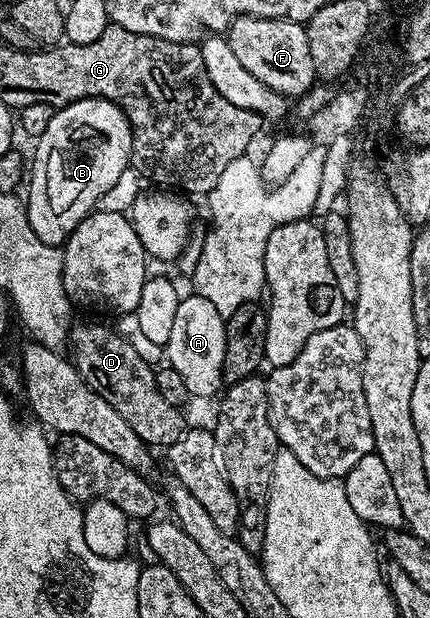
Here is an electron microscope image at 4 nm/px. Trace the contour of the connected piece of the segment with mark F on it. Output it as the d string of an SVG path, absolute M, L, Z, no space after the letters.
M242 16L234 20L225 35L229 46L233 46L233 54L237 54L237 62L241 62L253 78L265 82L265 86L275 92L297 98L317 83L313 54L309 54L309 38L303 24L277 18Z

